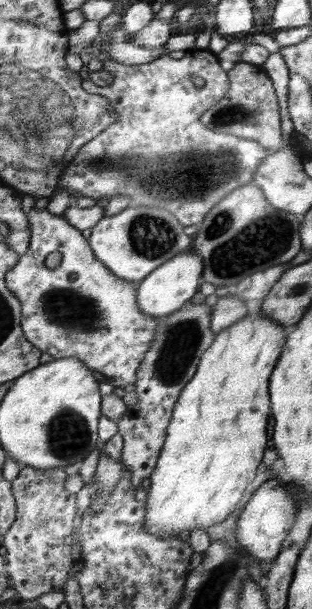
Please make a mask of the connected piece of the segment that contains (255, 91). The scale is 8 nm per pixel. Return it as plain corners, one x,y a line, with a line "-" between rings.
239,61
228,72
228,77
233,78
233,90
229,90
229,98
221,98
215,106
206,110
207,114
204,113
202,117
205,126
213,126
214,131
223,134
256,140
271,152
281,150
286,145
282,141
277,94
263,65
255,66

